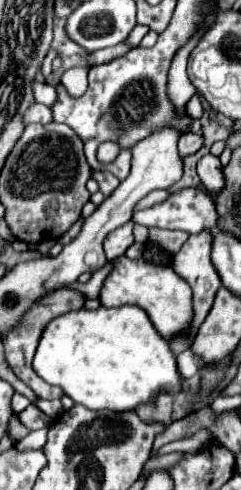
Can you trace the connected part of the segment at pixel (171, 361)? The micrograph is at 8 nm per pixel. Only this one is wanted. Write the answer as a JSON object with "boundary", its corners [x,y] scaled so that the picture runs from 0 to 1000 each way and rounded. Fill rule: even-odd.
{"boundary":[[[577,624],[295,633],[220,649],[162,694],[137,755],[245,788],[311,824],[378,837],[552,837],[668,796],[743,800],[751,771],[701,698],[660,686]]]}

